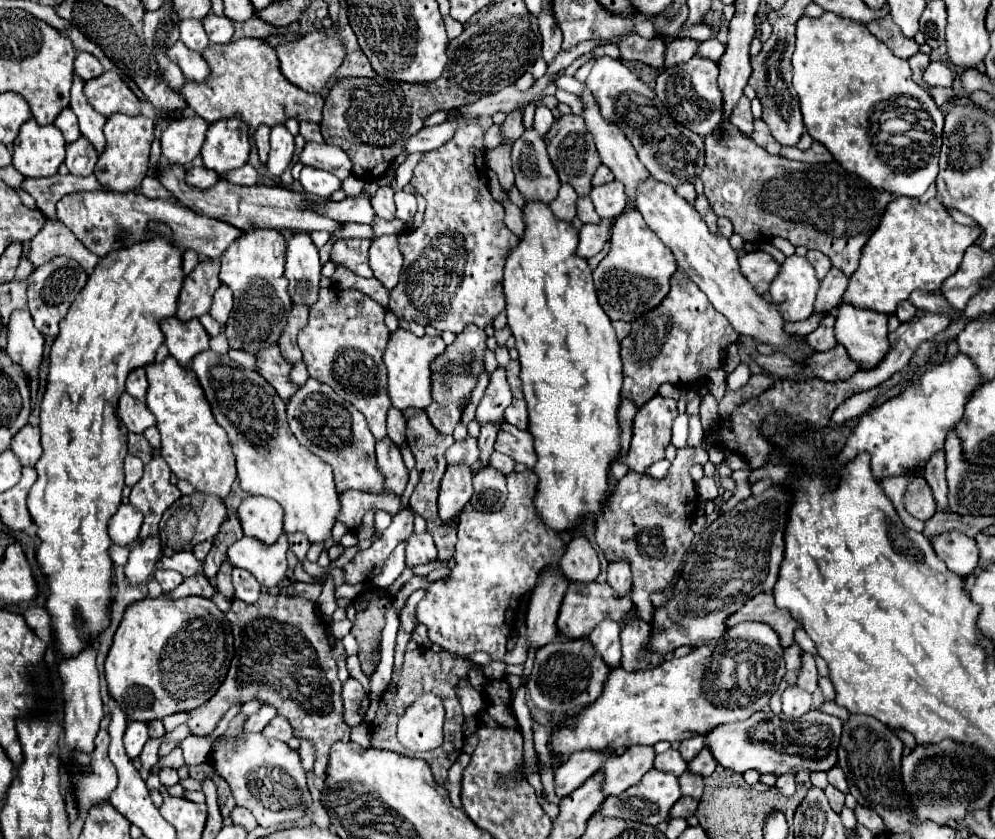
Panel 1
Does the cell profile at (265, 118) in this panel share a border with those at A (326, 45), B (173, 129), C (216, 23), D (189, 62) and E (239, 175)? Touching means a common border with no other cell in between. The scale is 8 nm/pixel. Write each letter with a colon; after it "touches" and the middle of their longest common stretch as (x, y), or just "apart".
A: touches (287, 78)
B: touches (199, 116)
C: touches (220, 43)
D: touches (208, 75)
E: apart

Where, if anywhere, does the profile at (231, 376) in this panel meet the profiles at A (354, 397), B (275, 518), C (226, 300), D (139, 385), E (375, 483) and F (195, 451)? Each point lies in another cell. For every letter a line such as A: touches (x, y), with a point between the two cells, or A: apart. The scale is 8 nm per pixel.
A: apart
B: touches (276, 502)
C: apart
D: apart
E: touches (310, 450)
F: touches (215, 419)

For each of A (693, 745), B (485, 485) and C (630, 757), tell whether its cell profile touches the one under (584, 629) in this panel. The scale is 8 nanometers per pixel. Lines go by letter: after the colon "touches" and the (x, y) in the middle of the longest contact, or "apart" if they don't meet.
A: apart
B: apart
C: apart

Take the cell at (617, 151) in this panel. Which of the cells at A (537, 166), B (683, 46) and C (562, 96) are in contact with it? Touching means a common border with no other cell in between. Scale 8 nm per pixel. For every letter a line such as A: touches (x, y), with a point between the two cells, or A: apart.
A: apart
B: apart
C: touches (583, 105)

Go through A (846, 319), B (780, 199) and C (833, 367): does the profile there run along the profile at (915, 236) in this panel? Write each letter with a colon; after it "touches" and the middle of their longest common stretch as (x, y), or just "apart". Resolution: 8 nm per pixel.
A: touches (865, 309)
B: touches (870, 236)
C: apart

